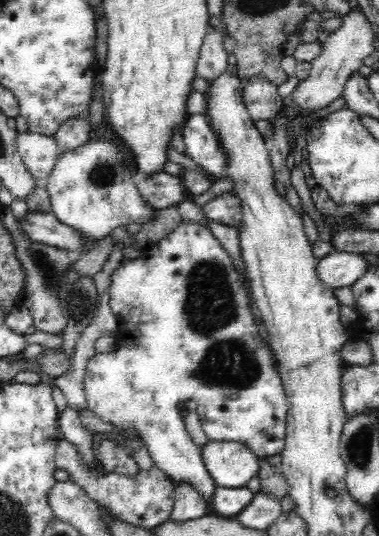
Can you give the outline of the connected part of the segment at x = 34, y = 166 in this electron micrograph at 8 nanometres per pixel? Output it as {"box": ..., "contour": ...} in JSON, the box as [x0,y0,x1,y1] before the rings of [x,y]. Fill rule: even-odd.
{"box":[16,131,61,186],"contour":[[[27,131],[18,133],[16,147],[31,177],[38,186],[46,186],[47,179],[61,153],[56,140],[44,134]]]}

